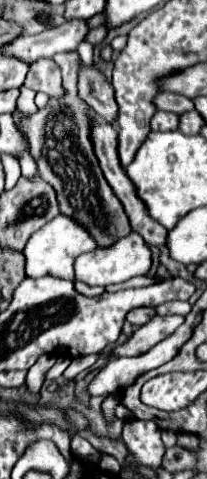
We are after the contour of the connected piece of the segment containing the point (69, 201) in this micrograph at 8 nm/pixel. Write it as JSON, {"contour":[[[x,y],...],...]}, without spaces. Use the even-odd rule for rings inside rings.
{"contour":[[[66,51],[54,55],[52,59],[62,69],[66,95],[62,99],[50,99],[50,103],[44,109],[36,111],[30,119],[26,119],[22,127],[30,139],[32,157],[38,163],[40,177],[50,183],[58,195],[60,213],[70,215],[70,219],[78,221],[92,235],[98,247],[112,247],[122,237],[130,235],[132,227],[122,203],[106,183],[90,143],[88,119],[92,111],[76,95],[80,55],[78,51]]]}

